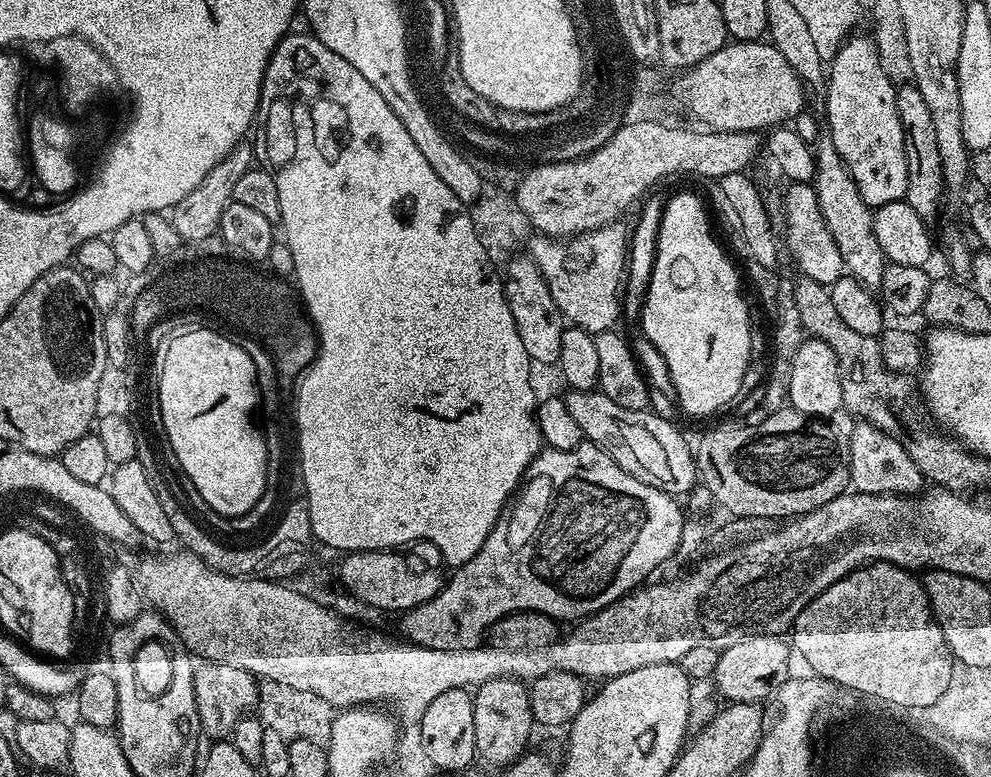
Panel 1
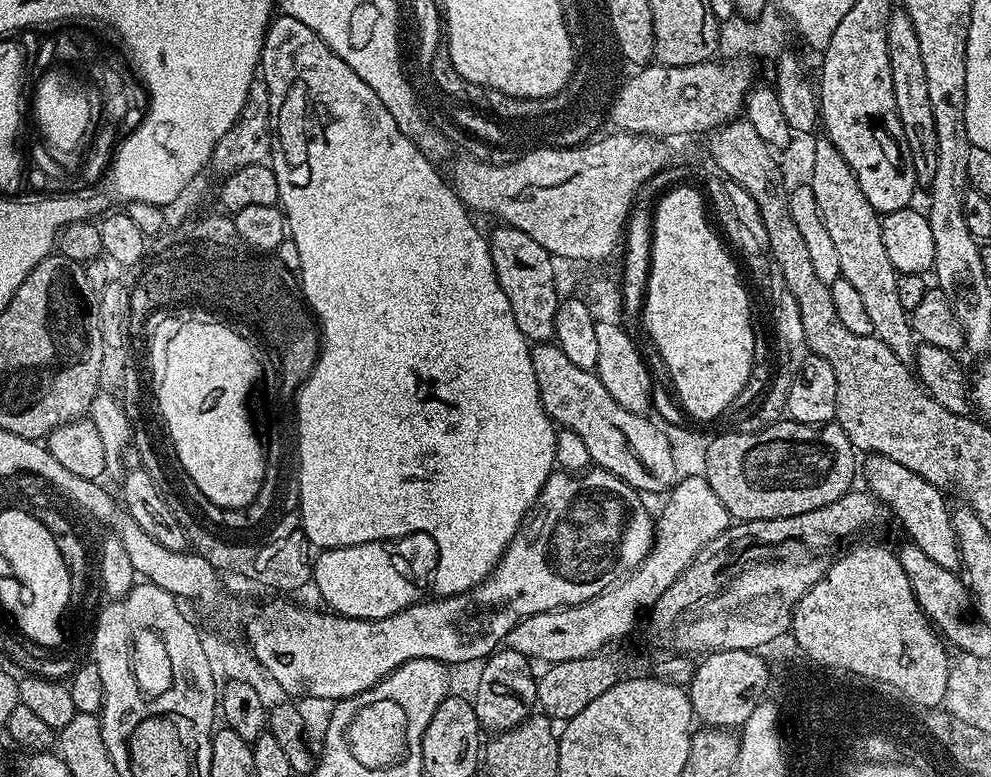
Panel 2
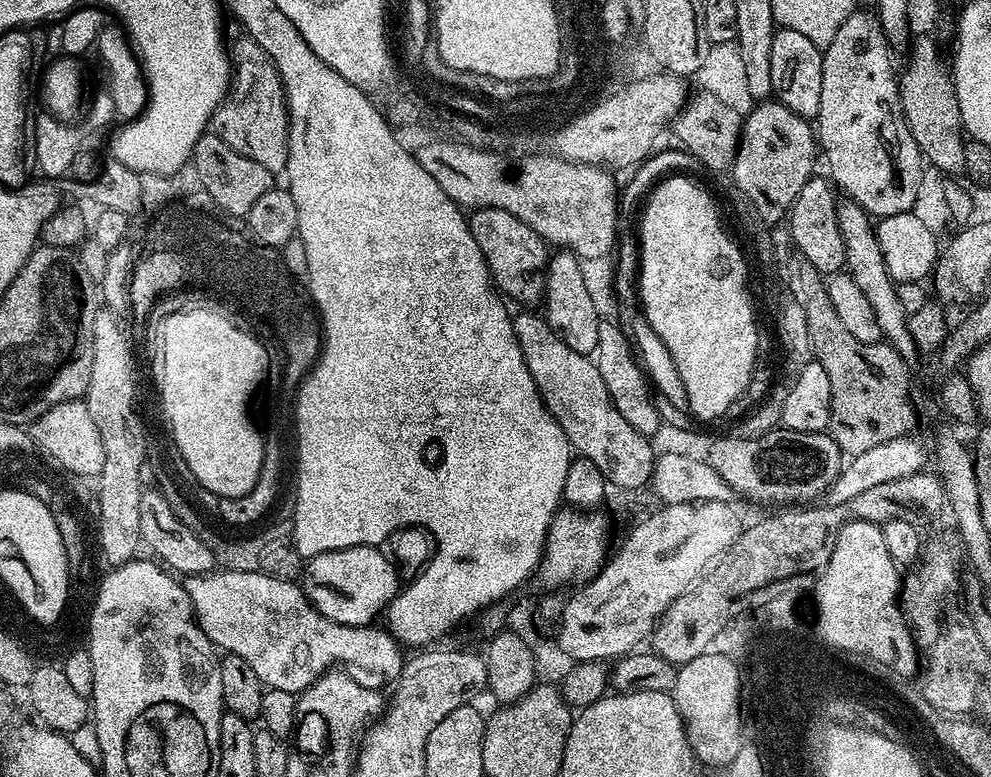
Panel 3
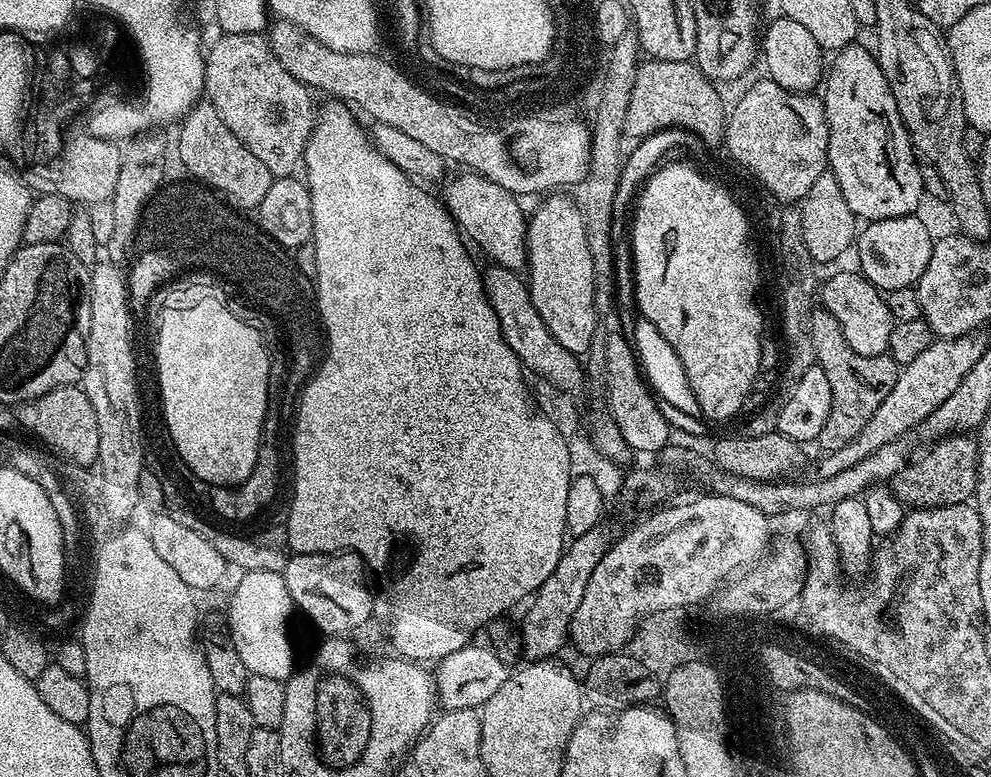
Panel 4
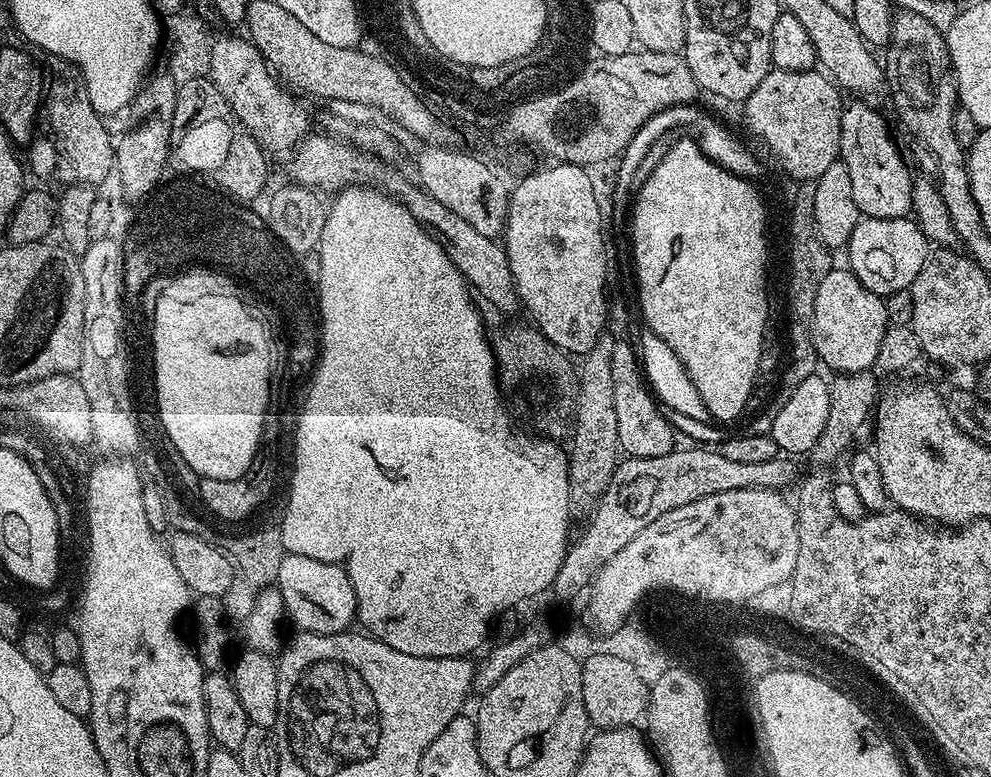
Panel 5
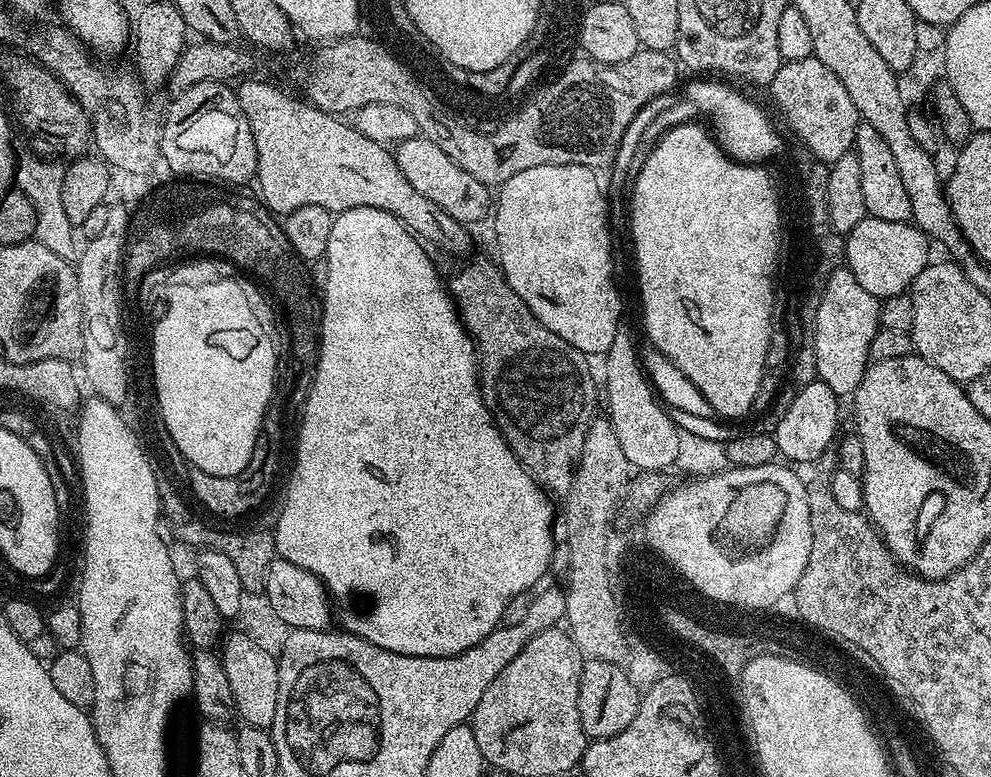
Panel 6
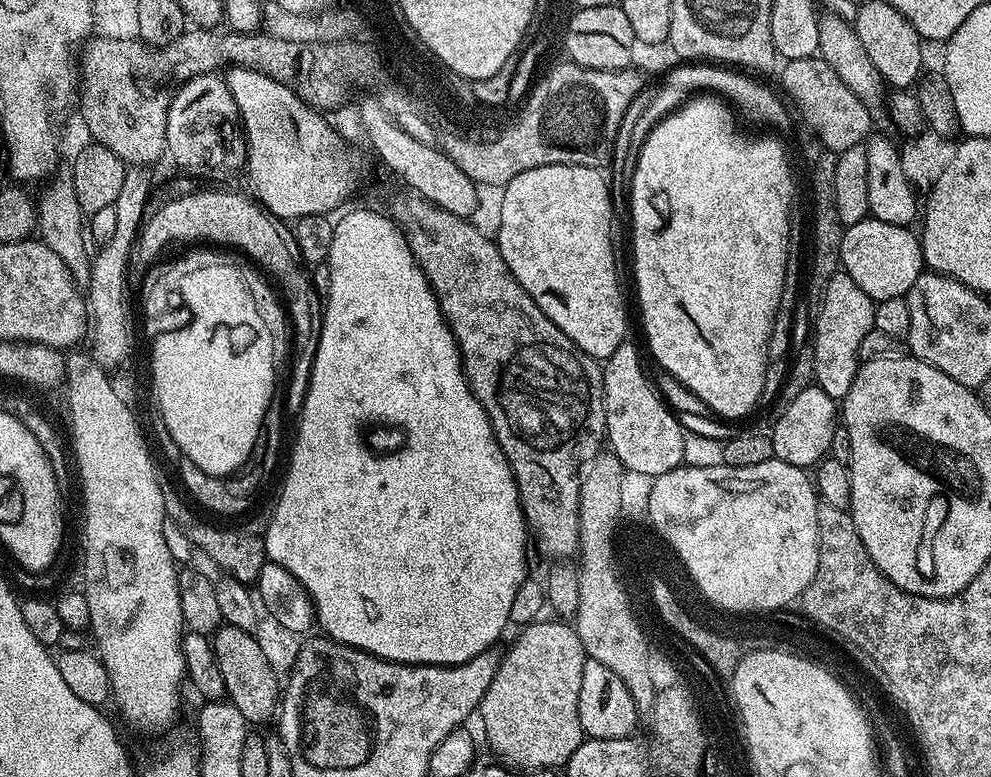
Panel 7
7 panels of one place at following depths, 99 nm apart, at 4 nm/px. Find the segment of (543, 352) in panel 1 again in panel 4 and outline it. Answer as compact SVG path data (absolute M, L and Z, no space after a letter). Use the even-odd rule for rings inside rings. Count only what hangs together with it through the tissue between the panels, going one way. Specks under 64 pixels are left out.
M464 170L459 174L461 176L454 177L445 186L444 196L442 195L442 203L455 220L457 229L473 245L476 243L489 256L489 261L498 263L512 272L520 272L528 262L528 224L526 212L520 209L521 201L513 196L511 192L502 190L502 186L498 186L498 182L490 182L490 178L480 176L477 172Z

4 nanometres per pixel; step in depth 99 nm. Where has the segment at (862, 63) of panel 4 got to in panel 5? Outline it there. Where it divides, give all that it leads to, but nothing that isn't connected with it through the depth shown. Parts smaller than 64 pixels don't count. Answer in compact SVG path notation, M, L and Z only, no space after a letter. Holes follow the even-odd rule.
M858 102L843 109L840 113L840 154L839 163L846 166L850 174L850 187L854 190L854 202L858 210L870 218L902 218L912 212L912 183L914 173L908 169L892 132L888 129L888 120L868 102Z

